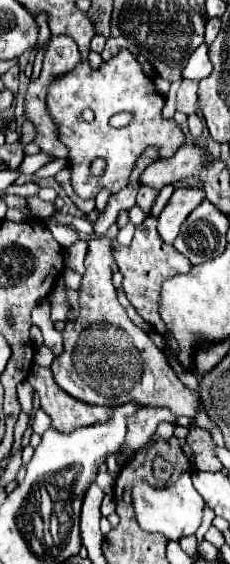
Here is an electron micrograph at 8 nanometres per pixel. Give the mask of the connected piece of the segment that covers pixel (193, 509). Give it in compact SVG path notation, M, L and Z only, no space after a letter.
M184 472L180 480L168 488L152 488L148 482L138 482L134 484L132 496L134 496L132 500L134 500L134 512L138 518L138 524L146 532L160 532L170 540L180 540L180 536L194 534L202 524L206 502L194 488L188 472Z

